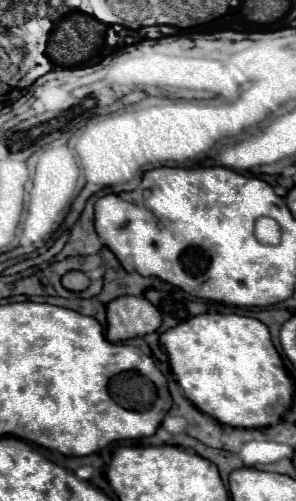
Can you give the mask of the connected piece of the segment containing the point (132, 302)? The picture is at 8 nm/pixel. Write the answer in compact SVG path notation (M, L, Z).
M122 296L108 304L108 330L110 342L130 340L136 336L152 334L162 324L162 314L146 298Z

